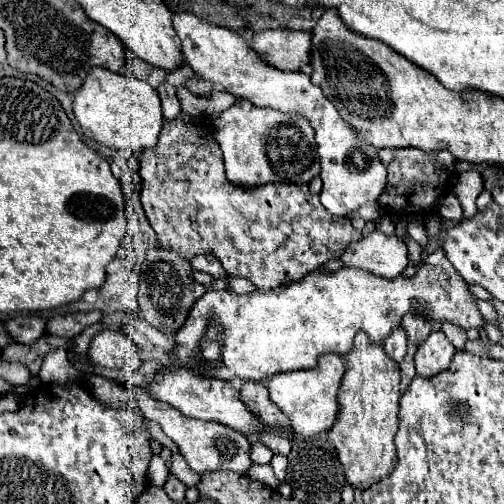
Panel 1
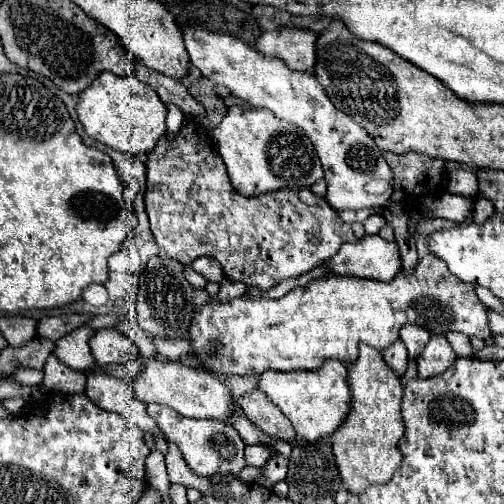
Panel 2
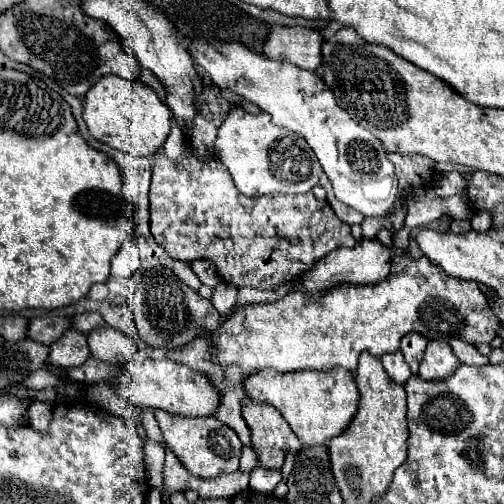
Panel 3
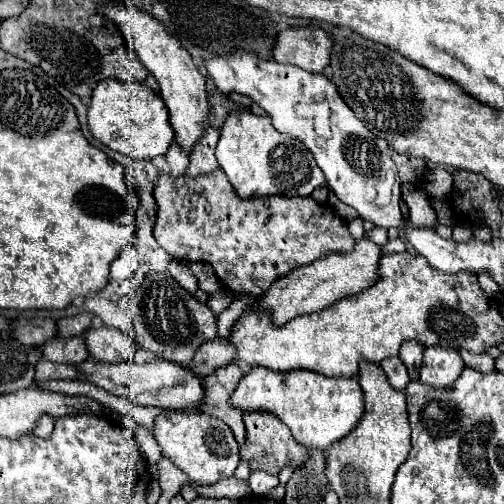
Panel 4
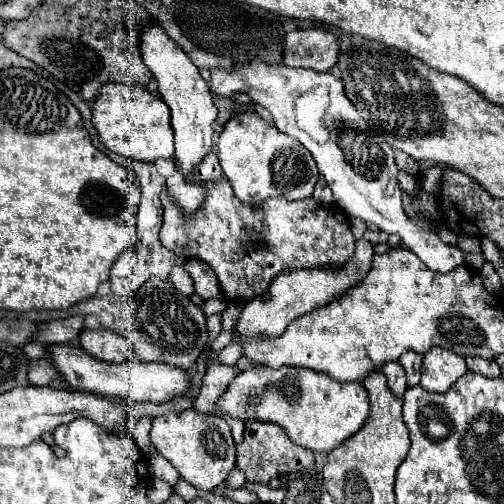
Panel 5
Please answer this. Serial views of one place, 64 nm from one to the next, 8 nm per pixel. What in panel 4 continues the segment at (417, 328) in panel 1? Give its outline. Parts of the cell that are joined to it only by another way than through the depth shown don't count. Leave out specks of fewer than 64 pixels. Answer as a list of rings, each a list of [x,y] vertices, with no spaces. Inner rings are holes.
[[[404,344],[404,348],[400,348],[400,360],[404,362],[404,366],[408,368],[410,380],[418,380],[420,376],[420,364],[422,364],[422,348],[420,344]]]

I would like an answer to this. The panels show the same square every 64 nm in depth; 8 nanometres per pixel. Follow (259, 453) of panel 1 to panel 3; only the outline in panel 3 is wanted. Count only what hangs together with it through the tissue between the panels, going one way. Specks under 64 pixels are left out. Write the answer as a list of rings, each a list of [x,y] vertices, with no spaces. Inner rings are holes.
[[[250,446],[242,448],[242,460],[240,460],[240,472],[252,472],[256,468],[256,452]]]

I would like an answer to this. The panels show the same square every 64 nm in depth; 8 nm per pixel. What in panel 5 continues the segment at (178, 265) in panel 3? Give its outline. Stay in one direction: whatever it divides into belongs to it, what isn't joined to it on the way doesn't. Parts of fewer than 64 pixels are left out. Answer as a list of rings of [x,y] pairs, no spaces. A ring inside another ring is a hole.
[[[176,266],[176,268],[172,270],[170,280],[172,280],[172,284],[174,284],[174,288],[176,288],[178,292],[184,292],[184,296],[192,296],[192,294],[194,294],[192,278],[184,272],[184,268],[182,268],[182,266]]]

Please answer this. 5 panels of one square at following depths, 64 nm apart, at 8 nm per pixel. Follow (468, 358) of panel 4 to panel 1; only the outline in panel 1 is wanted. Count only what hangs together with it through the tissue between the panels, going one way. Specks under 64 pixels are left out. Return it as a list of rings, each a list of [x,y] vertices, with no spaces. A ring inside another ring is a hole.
[[[442,324],[442,332],[446,334],[446,338],[454,344],[454,348],[458,352],[464,352],[464,344],[466,344],[466,332],[462,328],[452,328],[452,324]]]

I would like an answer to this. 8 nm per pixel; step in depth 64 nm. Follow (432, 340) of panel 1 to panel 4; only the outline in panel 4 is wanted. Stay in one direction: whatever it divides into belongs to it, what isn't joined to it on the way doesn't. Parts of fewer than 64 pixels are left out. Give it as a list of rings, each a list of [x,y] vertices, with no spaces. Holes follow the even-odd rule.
[[[430,346],[424,350],[424,362],[420,368],[420,382],[434,388],[448,388],[464,370],[464,360],[456,350],[442,346]]]

